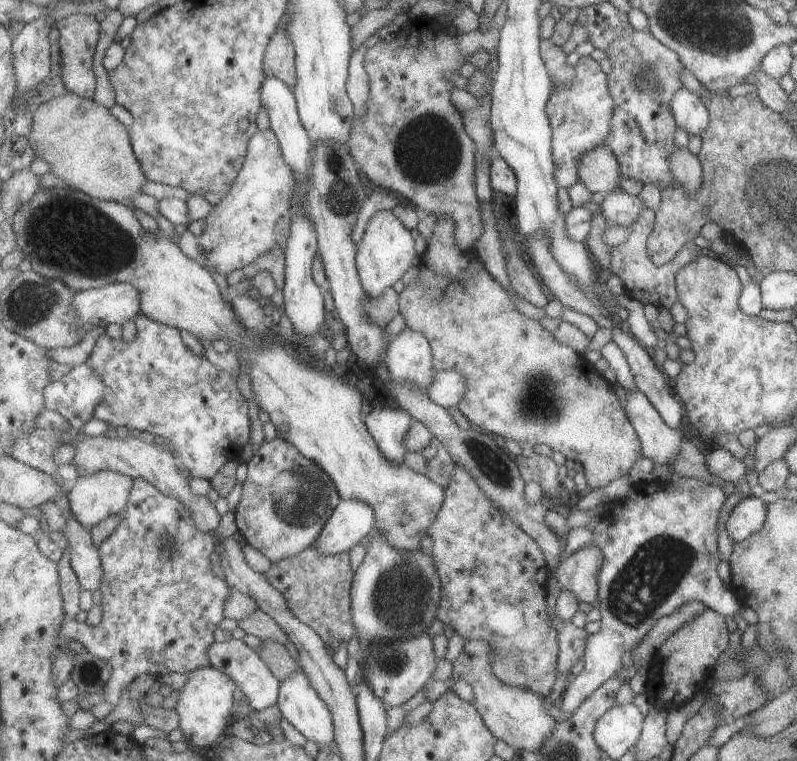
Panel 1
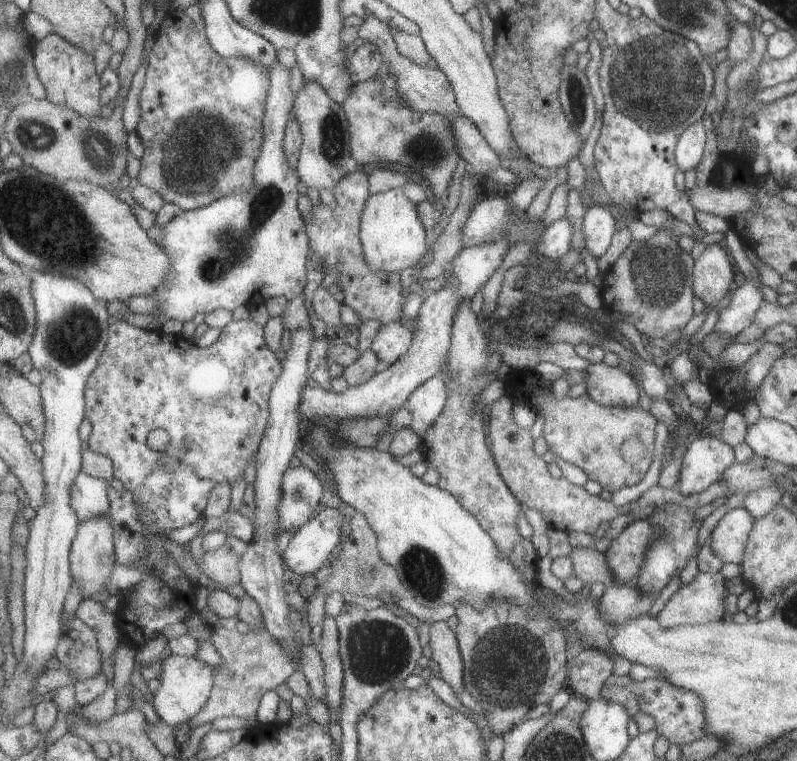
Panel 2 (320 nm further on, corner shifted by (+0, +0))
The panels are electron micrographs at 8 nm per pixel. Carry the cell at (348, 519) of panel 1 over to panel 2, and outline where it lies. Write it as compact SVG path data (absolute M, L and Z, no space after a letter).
M327 507L321 511L294 533L282 552L286 568L304 577L314 575L325 560L333 559L343 529L343 514L339 510Z

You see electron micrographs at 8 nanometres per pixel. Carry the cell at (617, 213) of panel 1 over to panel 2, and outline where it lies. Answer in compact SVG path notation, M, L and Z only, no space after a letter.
M591 205L584 217L585 251L595 258L603 256L611 248L611 240L619 225L607 207Z

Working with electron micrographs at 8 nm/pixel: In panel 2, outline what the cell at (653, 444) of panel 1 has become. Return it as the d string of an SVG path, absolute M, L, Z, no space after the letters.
M591 363L586 370L586 393L599 404L614 407L639 407L641 388L631 373L620 366L610 367L603 363Z

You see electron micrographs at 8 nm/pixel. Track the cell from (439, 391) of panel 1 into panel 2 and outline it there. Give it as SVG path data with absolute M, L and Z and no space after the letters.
M437 373L433 378L424 382L410 396L405 407L411 411L410 427L417 433L417 436L424 439L427 428L446 408L447 397L449 397L449 391L441 378L441 373Z

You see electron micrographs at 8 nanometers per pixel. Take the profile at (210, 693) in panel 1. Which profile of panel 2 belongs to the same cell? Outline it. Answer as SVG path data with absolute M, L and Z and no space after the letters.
M171 652L162 662L161 686L153 694L152 705L155 707L156 714L172 727L188 724L210 700L210 694L214 690L215 673L215 668L200 658Z

